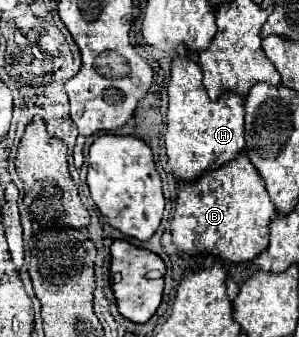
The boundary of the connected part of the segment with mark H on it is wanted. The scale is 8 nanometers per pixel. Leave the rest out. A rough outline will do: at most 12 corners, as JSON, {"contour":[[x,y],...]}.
{"contour":[[188,55],[170,71],[168,165],[192,181],[244,149],[244,97],[210,101]]}

